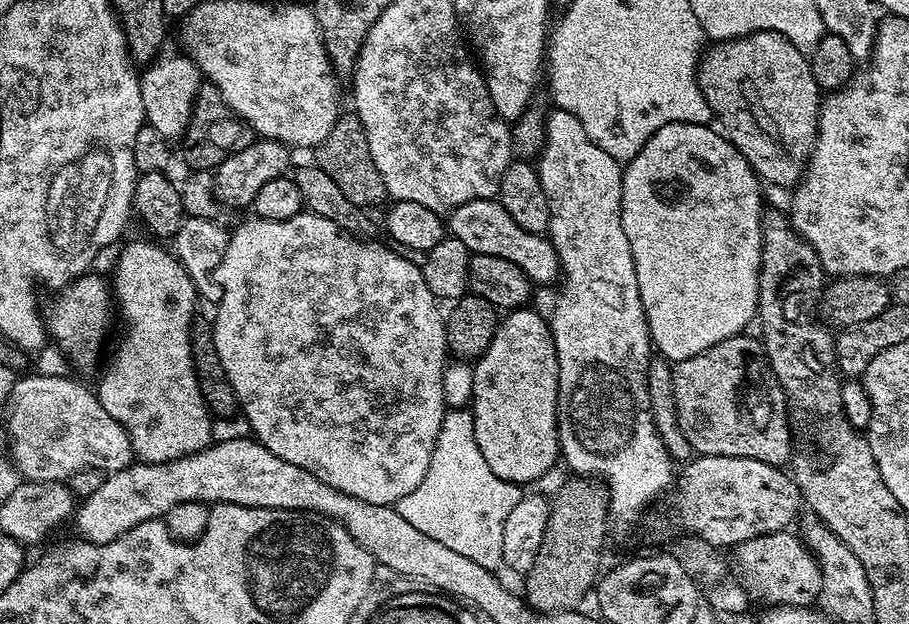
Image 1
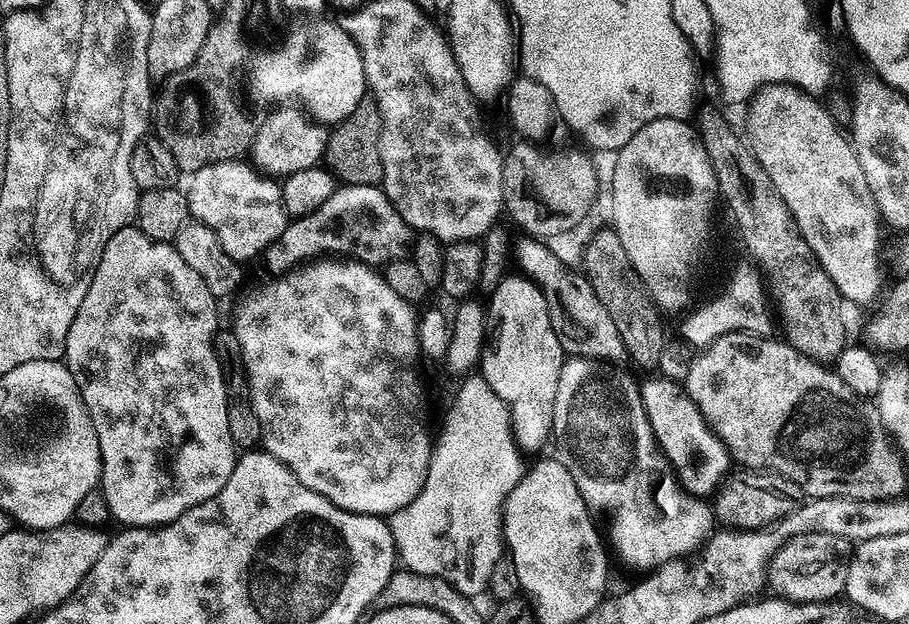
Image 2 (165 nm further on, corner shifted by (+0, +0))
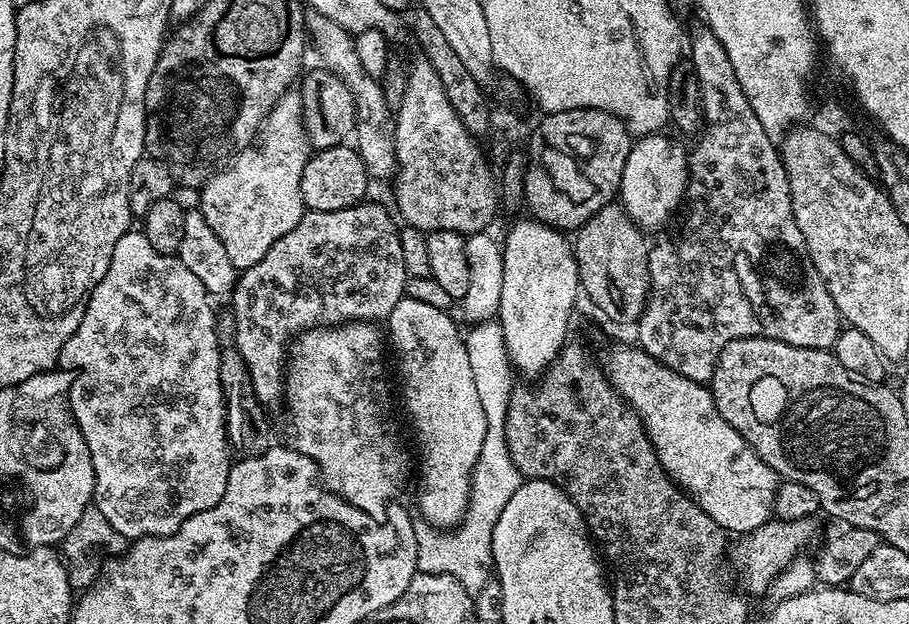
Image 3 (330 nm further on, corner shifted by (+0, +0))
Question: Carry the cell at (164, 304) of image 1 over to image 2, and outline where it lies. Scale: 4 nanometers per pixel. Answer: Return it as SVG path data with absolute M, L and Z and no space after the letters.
M135 226L118 230L110 242L106 242L106 250L102 250L102 262L98 262L98 270L94 270L94 278L90 282L90 290L86 290L86 298L82 298L82 306L78 306L78 314L74 314L74 322L70 322L70 330L64 343L63 363L68 365L70 374L80 391L82 402L90 414L90 422L94 422L94 434L98 434L100 447L100 482L99 491L104 493L108 515L120 526L130 528L158 528L162 524L174 522L186 510L214 498L222 486L226 486L226 478L234 470L238 459L238 449L230 438L230 422L226 418L228 409L228 387L224 385L224 367L218 362L212 339L216 337L216 304L218 298L210 294L210 286L202 282L200 275L193 270L178 254L175 243L167 240L155 240Z

